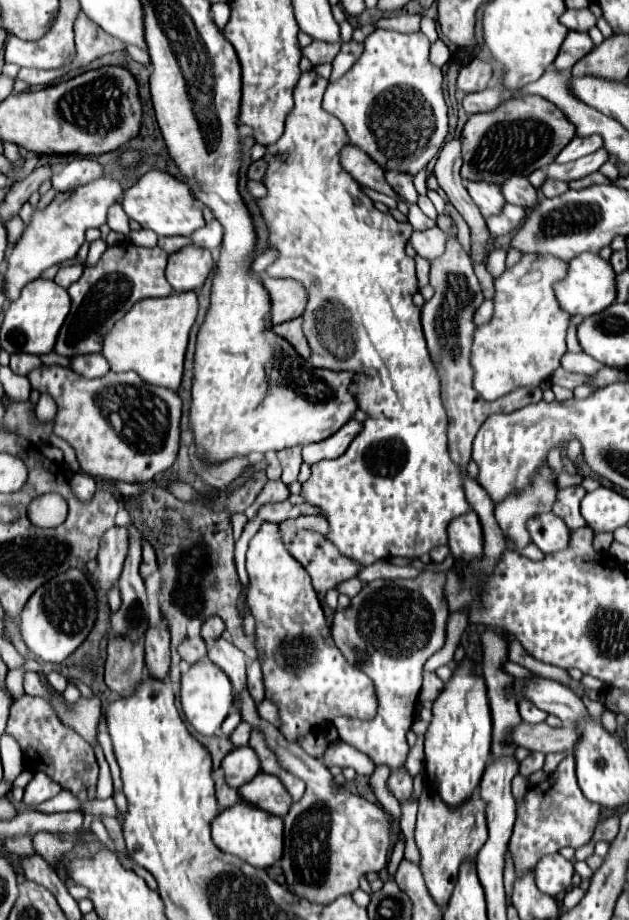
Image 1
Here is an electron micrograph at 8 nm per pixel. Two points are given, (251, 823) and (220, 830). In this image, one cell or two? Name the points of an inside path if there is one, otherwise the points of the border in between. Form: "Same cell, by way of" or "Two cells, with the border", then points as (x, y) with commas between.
Same cell, by way of (234, 825)

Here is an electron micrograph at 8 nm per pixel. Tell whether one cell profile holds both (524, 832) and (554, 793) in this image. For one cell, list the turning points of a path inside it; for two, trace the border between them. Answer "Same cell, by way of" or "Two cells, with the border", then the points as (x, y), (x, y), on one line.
Same cell, by way of (537, 836)

